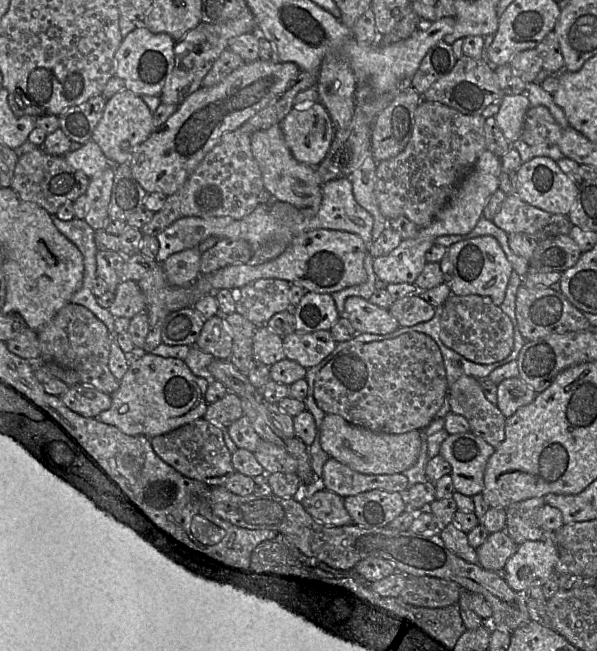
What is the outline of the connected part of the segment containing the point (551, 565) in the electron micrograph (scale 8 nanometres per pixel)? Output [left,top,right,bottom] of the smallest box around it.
[502,539,559,594]

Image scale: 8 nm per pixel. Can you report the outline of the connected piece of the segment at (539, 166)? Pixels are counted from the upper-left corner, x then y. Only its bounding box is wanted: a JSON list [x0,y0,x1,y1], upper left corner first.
[517,157,579,216]

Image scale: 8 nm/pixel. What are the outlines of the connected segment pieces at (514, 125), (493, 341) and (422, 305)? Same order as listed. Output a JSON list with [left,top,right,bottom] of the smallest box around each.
[[495,94,530,143],[440,294,514,364],[389,293,435,327]]

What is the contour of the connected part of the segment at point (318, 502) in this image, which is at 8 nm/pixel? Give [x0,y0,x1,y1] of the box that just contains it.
[298,488,353,526]

